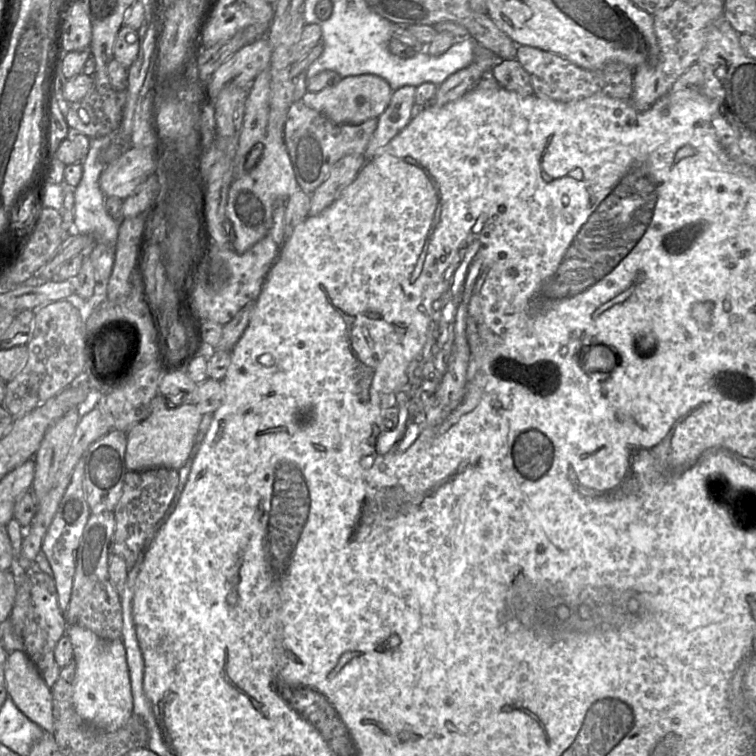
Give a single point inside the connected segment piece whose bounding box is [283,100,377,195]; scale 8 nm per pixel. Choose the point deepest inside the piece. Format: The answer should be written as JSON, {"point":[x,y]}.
{"point":[314,143]}

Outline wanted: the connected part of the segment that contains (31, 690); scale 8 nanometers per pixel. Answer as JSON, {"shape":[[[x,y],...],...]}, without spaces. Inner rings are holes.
{"shape":[[[13,651],[5,664],[8,695],[17,708],[46,733],[53,732],[52,694],[23,651]]]}

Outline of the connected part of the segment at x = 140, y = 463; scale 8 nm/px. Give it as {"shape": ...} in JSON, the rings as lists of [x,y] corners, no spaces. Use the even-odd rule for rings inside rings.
{"shape":[[[162,395],[151,402],[149,416],[127,432],[125,466],[128,471],[143,471],[156,467],[179,470],[192,450],[202,420],[195,404],[172,405]]]}

